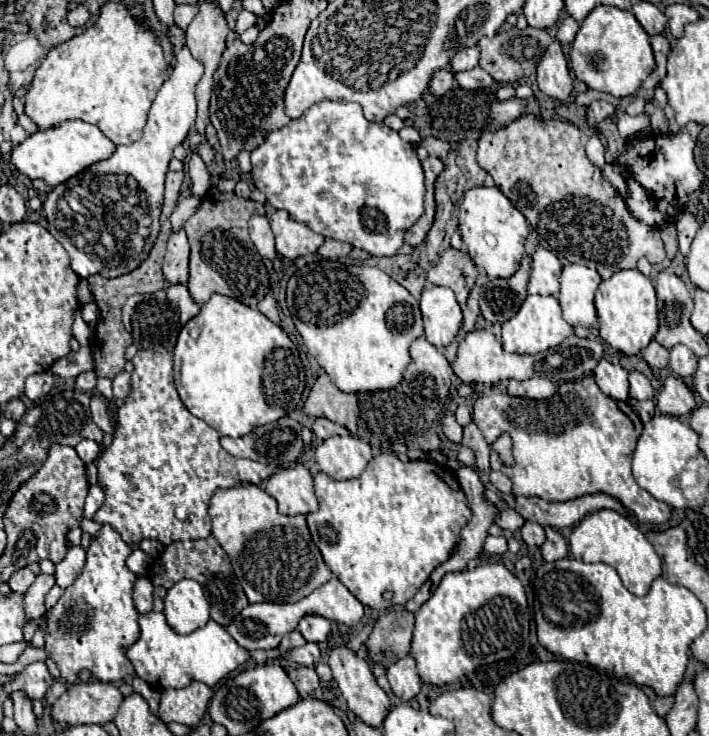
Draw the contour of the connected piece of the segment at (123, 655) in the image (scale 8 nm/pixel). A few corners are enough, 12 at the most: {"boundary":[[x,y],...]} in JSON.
{"boundary":[[103,526],[45,614],[45,650],[75,684],[133,676],[139,638],[125,566]]}

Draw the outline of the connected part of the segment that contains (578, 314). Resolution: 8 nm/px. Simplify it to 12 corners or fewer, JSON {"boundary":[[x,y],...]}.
{"boundary":[[567,264],[559,304],[571,326],[597,328],[597,270]]}

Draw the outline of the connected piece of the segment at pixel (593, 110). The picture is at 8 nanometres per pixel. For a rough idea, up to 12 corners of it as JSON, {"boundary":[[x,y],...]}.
{"boundary":[[593,102],[587,120],[601,122],[613,116],[615,108],[609,102]]}

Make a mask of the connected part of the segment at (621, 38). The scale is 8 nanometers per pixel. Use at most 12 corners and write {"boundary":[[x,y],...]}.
{"boundary":[[597,6],[569,58],[577,80],[635,96],[655,70],[631,12]]}

